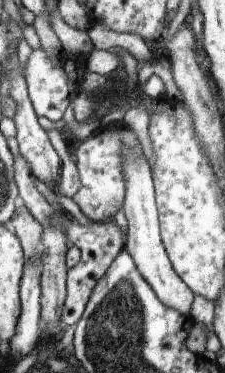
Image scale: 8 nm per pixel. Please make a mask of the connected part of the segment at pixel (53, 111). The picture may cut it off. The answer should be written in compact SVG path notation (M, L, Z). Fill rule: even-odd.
M42 47L34 49L31 55L29 55L29 61L27 61L27 67L25 67L25 79L35 113L38 117L47 117L47 119L53 122L63 119L65 109L69 107L69 103L80 91L80 78L78 78L76 83L69 79L61 59L59 62L50 59Z

